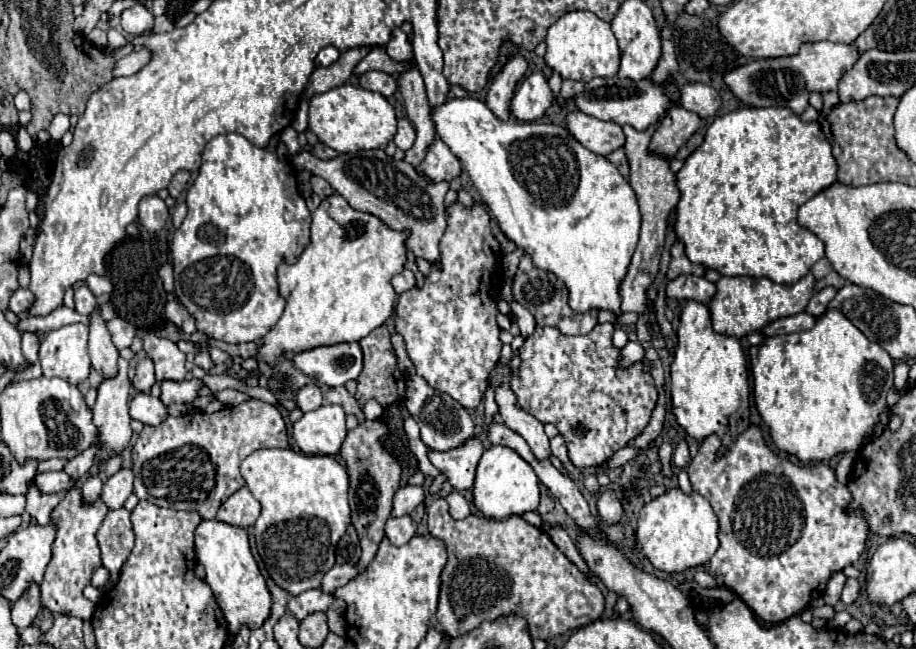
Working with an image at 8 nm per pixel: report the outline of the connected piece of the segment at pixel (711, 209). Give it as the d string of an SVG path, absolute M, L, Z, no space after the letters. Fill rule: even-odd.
M740 108L740 110L730 112L730 114L718 116L708 126L702 146L696 148L694 154L690 154L690 158L686 158L684 166L676 174L676 186L680 190L680 202L676 206L676 224L674 224L676 238L684 244L684 252L686 252L686 256L688 256L688 260L692 264L702 264L706 268L718 270L722 276L752 276L752 278L766 276L766 278L770 278L776 284L790 286L790 284L798 282L802 276L806 276L808 270L810 270L810 266L824 256L824 244L822 244L822 240L816 238L810 230L798 226L796 212L812 196L816 196L818 192L822 192L824 188L828 188L830 184L834 184L836 182L836 172L838 172L838 166L836 166L836 160L832 156L832 148L826 142L826 138L822 134L818 122L802 122L788 108Z

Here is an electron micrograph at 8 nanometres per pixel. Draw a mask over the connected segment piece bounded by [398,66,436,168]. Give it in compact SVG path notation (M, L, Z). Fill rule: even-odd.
M412 66L412 70L398 76L398 84L400 84L398 88L404 96L404 106L406 106L408 118L416 128L416 142L406 152L404 162L418 168L418 164L424 160L424 156L436 136L432 120L430 120L430 112L428 112L428 98L426 98L426 90L424 90L424 80L420 76L420 70L416 70L416 66Z

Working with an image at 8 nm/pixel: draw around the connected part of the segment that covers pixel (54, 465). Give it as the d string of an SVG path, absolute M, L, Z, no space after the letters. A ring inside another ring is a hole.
M55 458L39 463L36 469L36 475L48 471L62 471L65 465L69 462L64 458Z

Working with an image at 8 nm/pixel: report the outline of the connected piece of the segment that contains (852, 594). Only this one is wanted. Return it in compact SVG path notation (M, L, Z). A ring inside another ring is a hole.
M848 578L846 584L844 584L844 590L842 590L842 602L844 604L852 604L858 598L858 592L860 592L858 580L856 578Z

